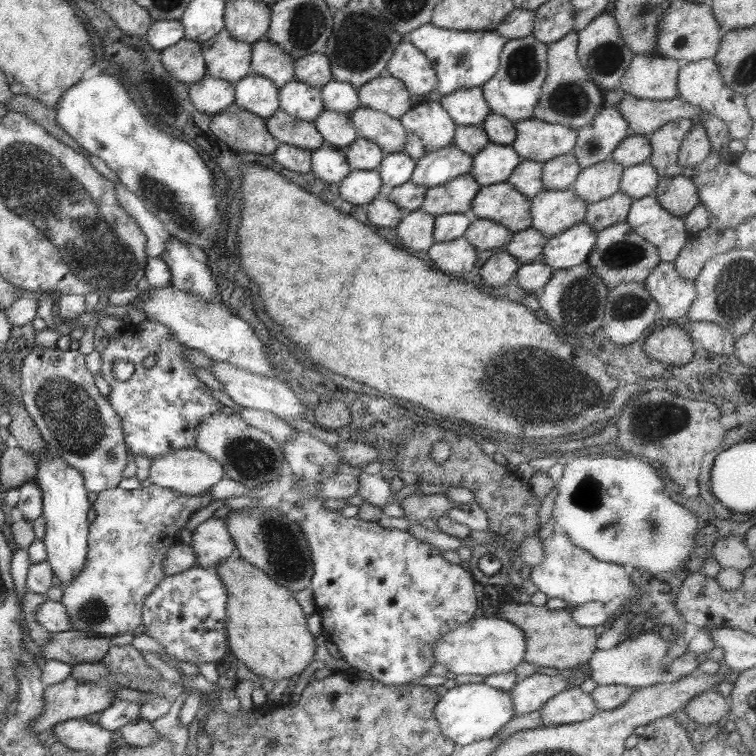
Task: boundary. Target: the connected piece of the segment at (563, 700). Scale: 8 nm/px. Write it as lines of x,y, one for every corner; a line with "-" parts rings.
573,687
565,689
562,692
559,692
559,694
555,694
552,698
549,698
549,700
541,706
539,718
541,718
542,727
567,725
585,721
596,710
597,708
595,707
595,703
593,703
590,694
583,693
579,687

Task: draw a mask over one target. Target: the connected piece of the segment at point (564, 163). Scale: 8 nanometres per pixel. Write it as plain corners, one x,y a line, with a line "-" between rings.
562,154
542,165
542,189
565,191
571,189
581,170
572,154

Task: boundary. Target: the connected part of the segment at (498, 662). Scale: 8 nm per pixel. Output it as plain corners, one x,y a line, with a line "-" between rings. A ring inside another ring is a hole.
475,618
450,630
434,642
433,659
448,672
457,675
473,674
483,678
514,671
523,660
525,639
513,623
501,618

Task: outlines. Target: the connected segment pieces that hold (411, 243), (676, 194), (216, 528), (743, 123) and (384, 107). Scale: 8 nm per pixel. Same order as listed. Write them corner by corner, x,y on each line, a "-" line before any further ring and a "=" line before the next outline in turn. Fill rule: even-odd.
419,210
405,213
396,227
401,246
414,251
427,251
433,244
434,217
=
680,175
661,177
653,196
663,210
679,218
683,218
699,205
695,186
=
215,516
207,518
191,531
189,546
195,555
196,566
204,569
235,555
234,544
226,533
224,522
=
713,58
697,62
684,62
677,73
676,91
678,97
687,104
698,106
704,112
721,119
728,128
728,135
733,140
744,140
752,131
752,118
744,105
744,97
729,90
721,80
718,66
=
385,72
357,87
359,106
378,110
398,119
413,104
405,85

